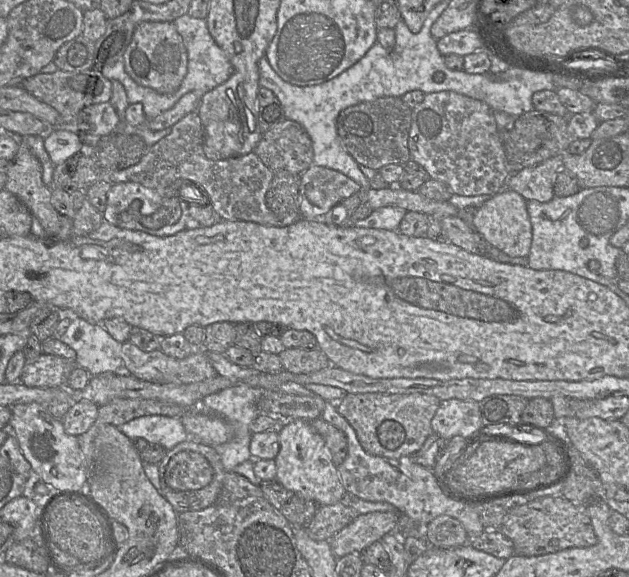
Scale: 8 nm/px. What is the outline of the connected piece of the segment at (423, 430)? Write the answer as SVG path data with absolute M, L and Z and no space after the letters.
M347 393L337 403L337 410L353 427L365 452L378 457L399 459L415 454L434 433L431 421L440 403L441 400L436 396L420 393Z

